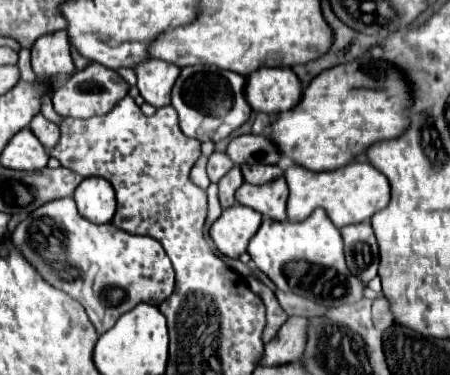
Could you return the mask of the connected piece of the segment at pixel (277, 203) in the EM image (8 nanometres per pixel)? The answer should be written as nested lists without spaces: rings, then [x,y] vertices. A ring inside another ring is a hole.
[[[277,177],[275,181],[269,181],[267,185],[251,185],[251,183],[243,183],[237,193],[235,199],[241,205],[247,205],[255,211],[259,211],[265,217],[271,217],[275,221],[287,221],[285,215],[285,203],[287,203],[287,183],[285,177]]]

